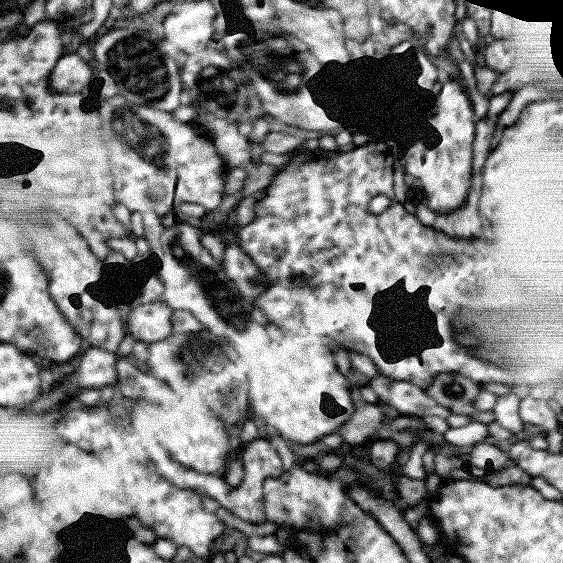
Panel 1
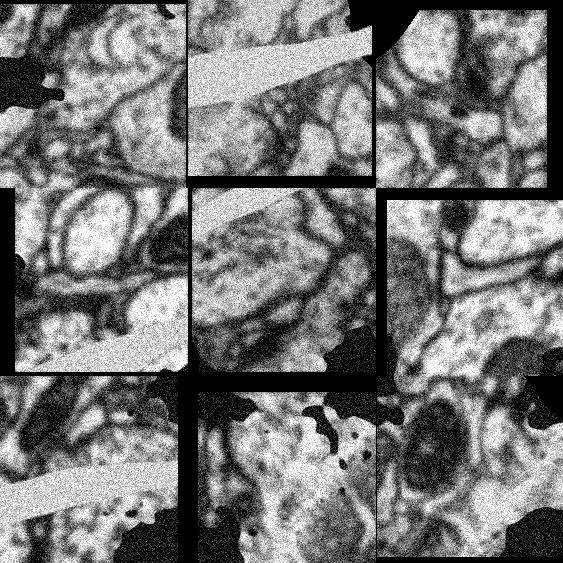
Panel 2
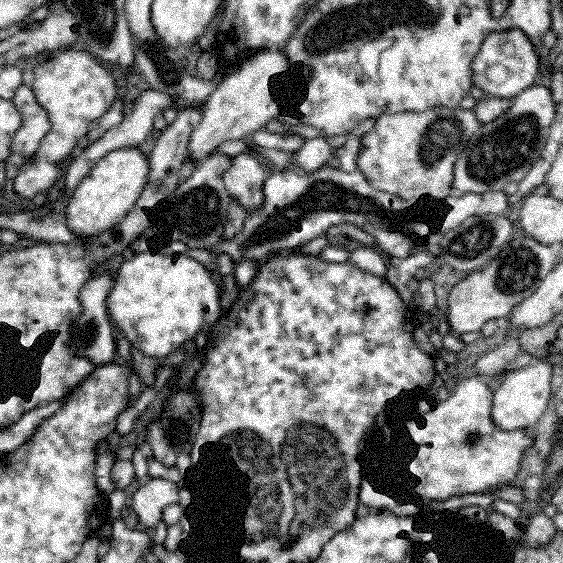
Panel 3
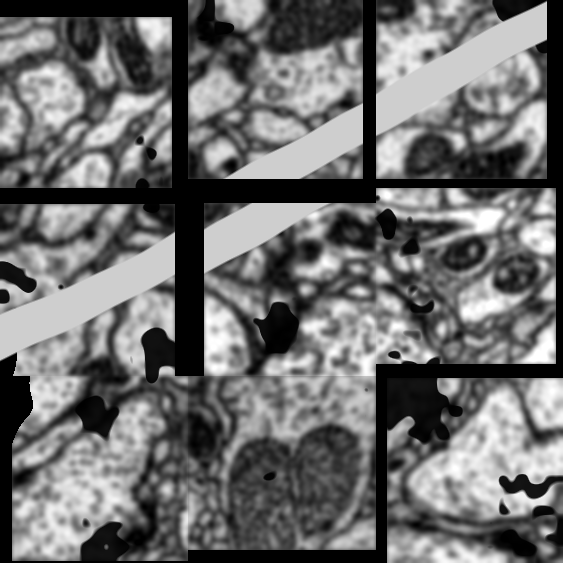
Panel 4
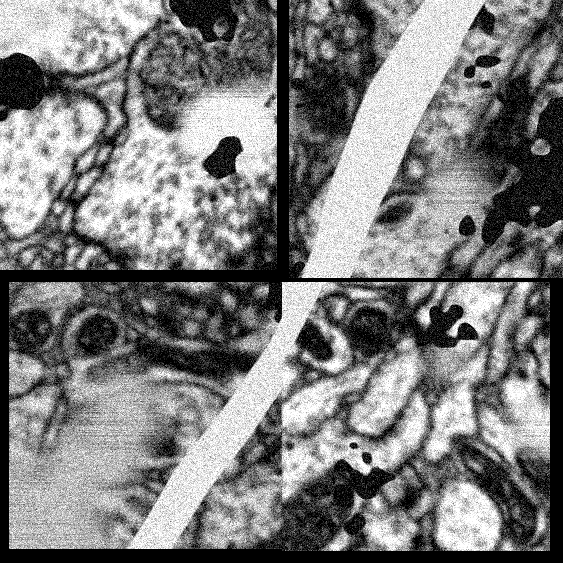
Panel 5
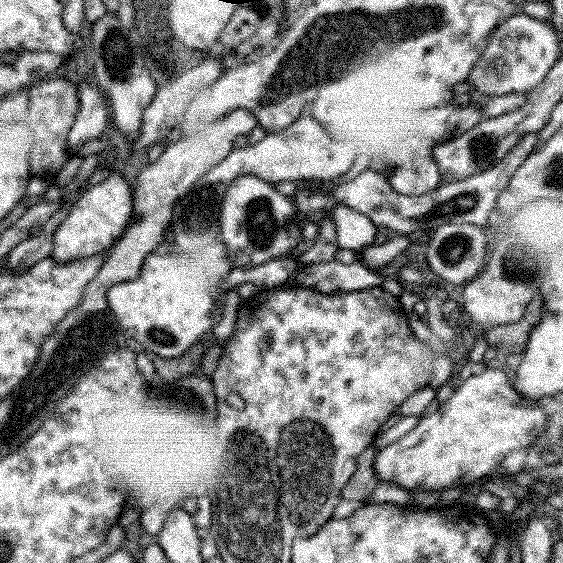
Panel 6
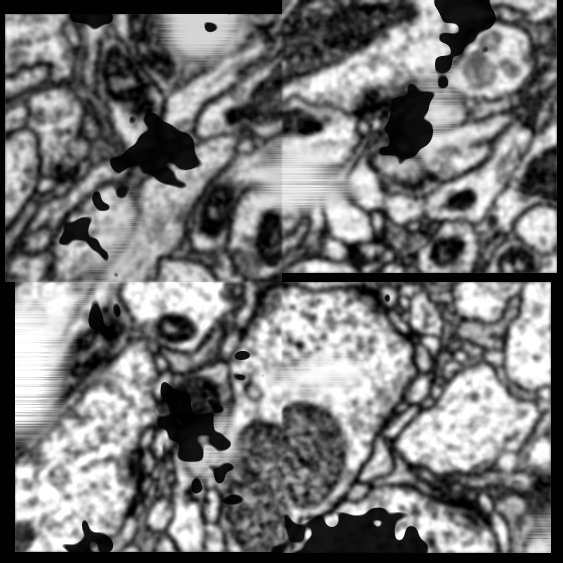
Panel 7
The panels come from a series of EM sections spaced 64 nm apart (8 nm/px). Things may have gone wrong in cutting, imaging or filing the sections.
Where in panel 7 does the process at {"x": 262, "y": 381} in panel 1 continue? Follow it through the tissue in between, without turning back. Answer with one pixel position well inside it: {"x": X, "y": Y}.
{"x": 177, "y": 304}

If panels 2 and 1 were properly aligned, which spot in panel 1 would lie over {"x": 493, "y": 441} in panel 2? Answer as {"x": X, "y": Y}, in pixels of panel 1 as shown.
{"x": 150, "y": 5}

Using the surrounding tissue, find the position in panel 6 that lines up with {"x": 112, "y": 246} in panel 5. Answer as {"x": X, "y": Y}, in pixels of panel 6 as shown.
{"x": 407, "y": 326}

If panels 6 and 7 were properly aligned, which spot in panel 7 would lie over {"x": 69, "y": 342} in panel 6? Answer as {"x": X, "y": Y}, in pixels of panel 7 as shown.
{"x": 79, "y": 344}

